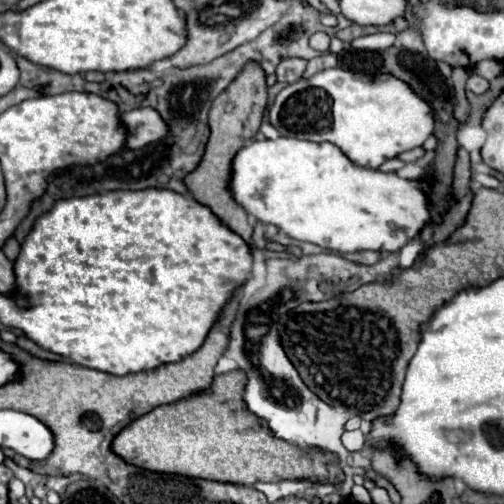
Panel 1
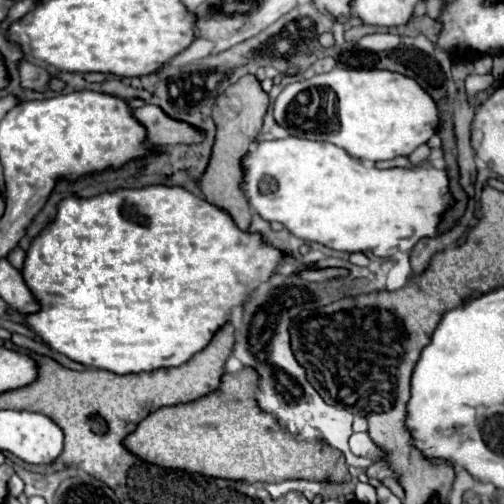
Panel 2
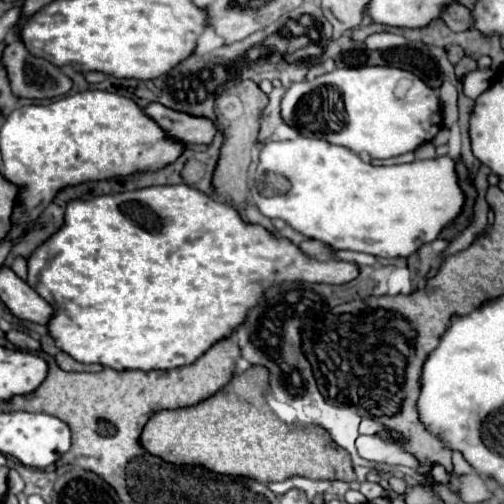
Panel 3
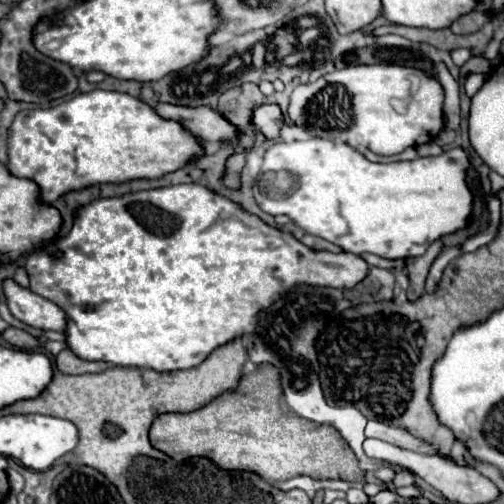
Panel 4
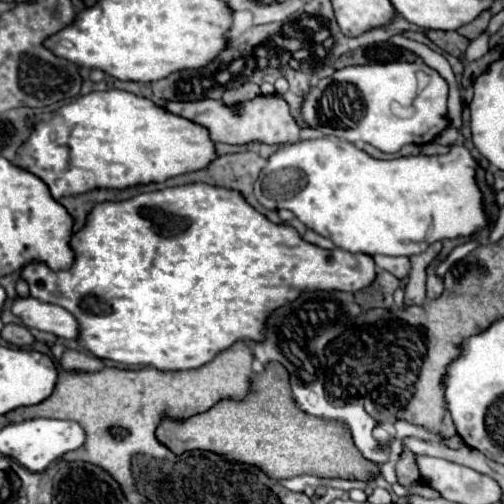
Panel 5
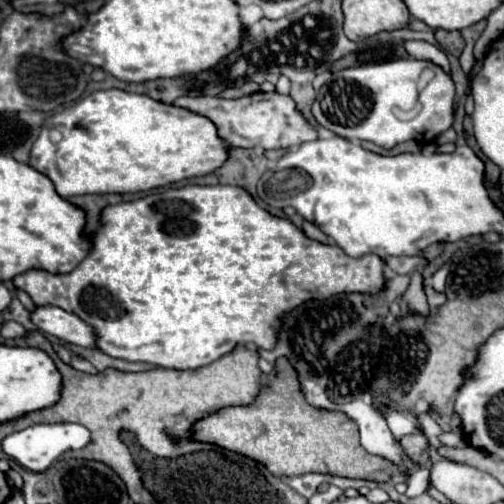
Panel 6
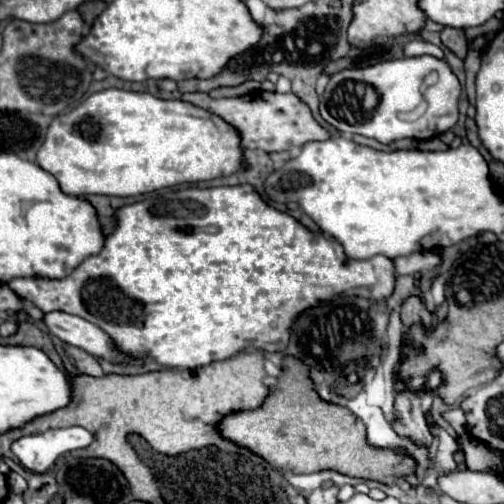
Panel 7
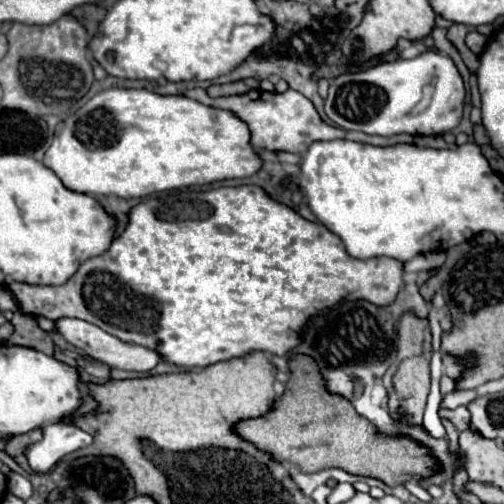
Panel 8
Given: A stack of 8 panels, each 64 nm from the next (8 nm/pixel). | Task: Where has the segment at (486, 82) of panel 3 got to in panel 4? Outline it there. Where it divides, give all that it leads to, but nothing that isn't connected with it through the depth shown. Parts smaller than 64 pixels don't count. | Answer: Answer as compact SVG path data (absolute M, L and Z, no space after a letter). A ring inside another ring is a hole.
M470 74L470 76L466 78L466 94L469 97L472 97L474 94L476 94L476 90L480 88L480 84L486 80L484 76L486 76L486 74Z

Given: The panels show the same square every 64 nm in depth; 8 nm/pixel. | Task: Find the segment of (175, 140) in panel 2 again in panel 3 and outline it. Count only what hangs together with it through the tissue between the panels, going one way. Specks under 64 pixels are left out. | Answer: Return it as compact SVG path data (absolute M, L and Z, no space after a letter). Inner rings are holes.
M156 102L146 108L146 114L170 136L188 144L210 144L220 130L220 126L206 116L184 116L184 112L172 112L172 108L164 108L164 104Z

